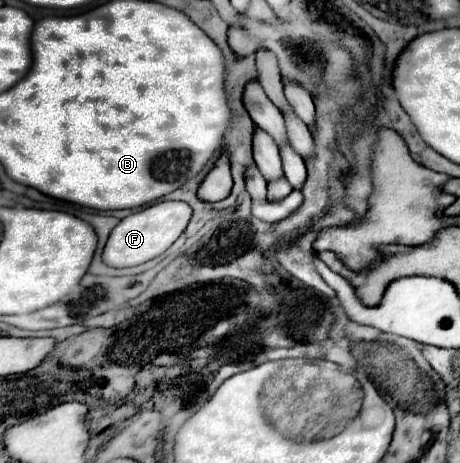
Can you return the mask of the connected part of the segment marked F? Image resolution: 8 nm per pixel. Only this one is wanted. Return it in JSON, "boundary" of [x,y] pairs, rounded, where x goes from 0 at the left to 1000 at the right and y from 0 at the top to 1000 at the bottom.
{"boundary":[[[367,432],[341,436],[315,454],[280,462],[237,505],[220,562],[224,570],[246,579],[276,579],[324,566],[346,549],[354,549],[389,514],[389,505],[407,492],[411,475],[415,475],[415,445],[402,436],[367,436]]]}

